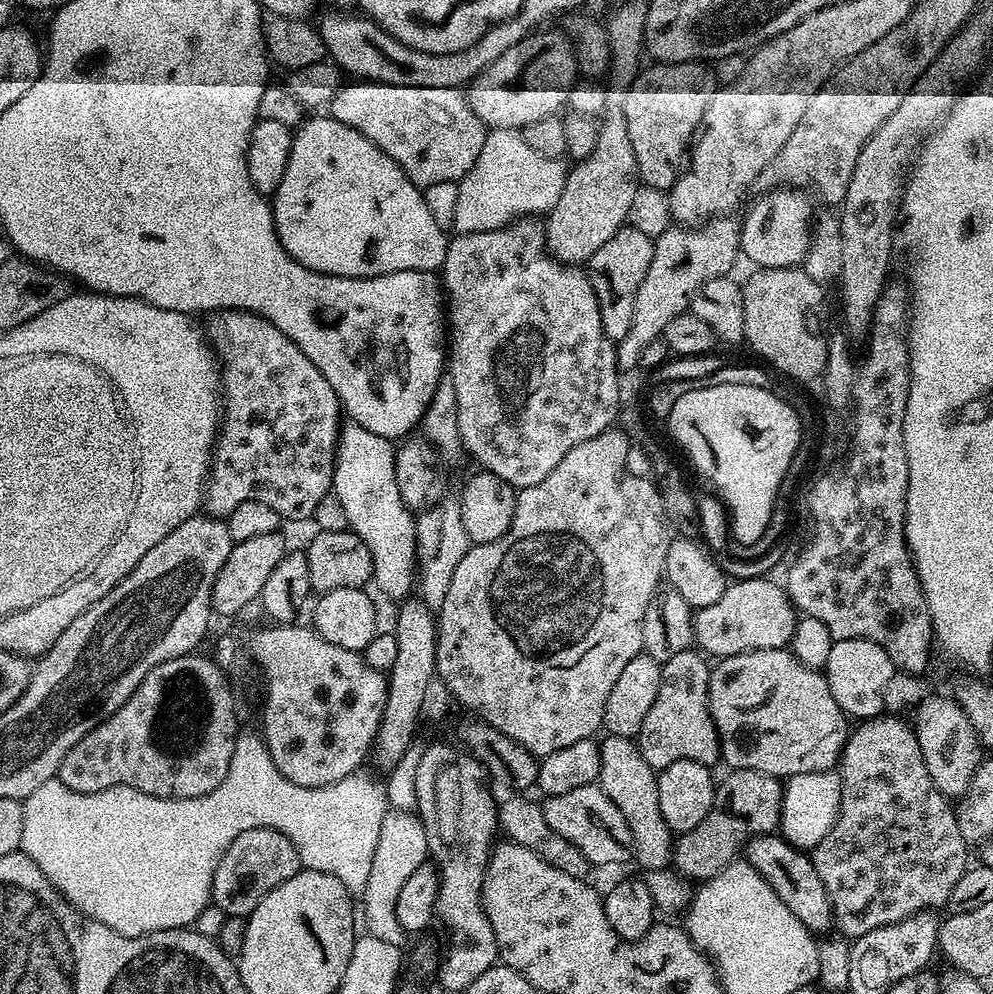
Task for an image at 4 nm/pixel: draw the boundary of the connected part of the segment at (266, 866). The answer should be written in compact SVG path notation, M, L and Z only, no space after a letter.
M270 826L246 830L230 842L230 850L222 854L222 862L218 862L218 870L214 870L211 903L221 908L225 916L251 916L252 912L282 882L294 878L296 872L301 871L302 865L298 850L278 830Z

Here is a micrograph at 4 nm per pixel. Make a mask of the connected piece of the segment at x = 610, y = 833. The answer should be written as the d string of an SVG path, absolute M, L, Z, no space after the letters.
M599 783L578 786L578 790L569 790L566 794L549 796L543 801L544 817L554 834L562 834L566 842L574 842L578 850L588 859L589 865L624 864L633 859L632 835L622 810L610 802L610 798L600 789Z

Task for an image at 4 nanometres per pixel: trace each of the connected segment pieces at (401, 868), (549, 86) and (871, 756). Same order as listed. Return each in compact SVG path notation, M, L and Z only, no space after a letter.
M394 810L386 814L382 820L378 845L374 850L369 881L366 882L366 890L360 897L362 926L367 935L398 947L405 945L404 940L408 938L408 934L398 922L397 916L399 891L402 890L403 883L410 878L411 874L414 874L418 866L427 861L427 858L428 843L426 842L424 826L419 817L409 811Z
M537 30L518 46L510 46L498 62L490 62L482 74L467 85L466 95L474 114L489 129L514 128L522 130L538 118L555 116L568 102L568 92L577 83L578 57L574 44L560 32Z
M890 715L865 719L849 731L838 765L840 809L830 834L810 852L814 870L826 886L835 927L840 927L839 935L844 938L870 934L870 930L902 922L919 912L943 909L958 878L970 866L970 846L962 838L949 797L937 790L926 762L922 762L913 725Z

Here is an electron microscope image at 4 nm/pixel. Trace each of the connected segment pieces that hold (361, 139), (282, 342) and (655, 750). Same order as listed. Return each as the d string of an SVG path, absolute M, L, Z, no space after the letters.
M316 114L313 118L305 119L292 133L292 145L290 146L290 162L286 162L286 174L282 174L282 182L271 201L272 216L276 220L276 233L282 242L282 246L302 266L306 266L315 272L321 272L323 276L349 276L350 278L366 278L367 276L390 276L395 277L406 270L414 270L417 274L432 274L432 271L443 269L446 250L448 249L449 237L445 229L440 228L434 216L430 214L427 202L424 201L424 192L416 187L414 182L392 161L387 154L370 138L366 138L358 130L338 122L330 114Z
M230 308L211 313L207 320L206 339L212 345L213 353L218 357L220 369L218 392L222 397L222 419L218 425L208 479L204 485L203 511L209 516L226 518L232 513L234 506L240 505L241 502L253 500L254 502L266 502L266 506L272 507L285 521L307 521L314 514L314 506L318 506L318 502L322 502L322 498L326 498L332 492L332 475L336 465L336 445L340 442L340 429L342 427L342 409L338 394L334 394L334 386L330 386L330 382L326 382L326 374L322 374L322 370L318 370L318 366L314 366L314 362L310 362L310 358L306 358L306 354L302 354L302 350L298 350L298 346L294 346L294 342L290 342L290 338L286 338L286 334L282 334L282 330L278 330L278 326L266 322L266 318L255 316L252 312L240 312L237 308Z
M689 650L674 654L674 658L661 663L658 694L654 697L650 711L642 721L642 730L638 737L642 758L646 758L646 762L652 768L659 770L670 766L670 762L678 762L679 760L693 760L699 764L712 766L715 765L715 760L721 759L720 735L716 732L716 723L710 714L710 706L708 705L710 664L707 662L709 663L699 651Z

